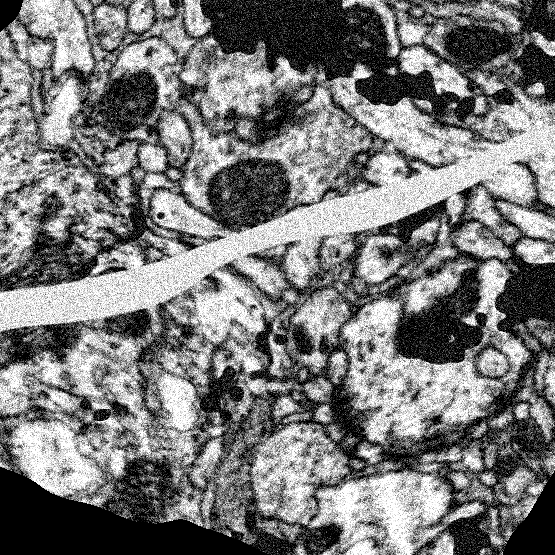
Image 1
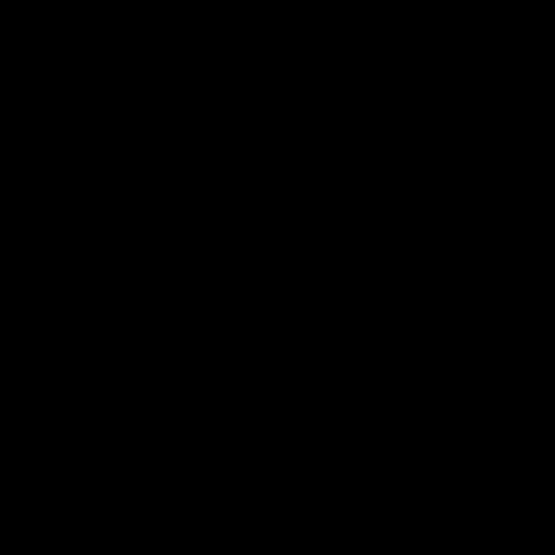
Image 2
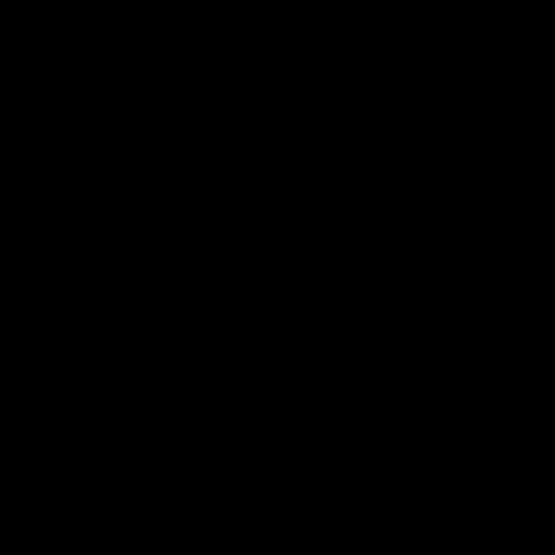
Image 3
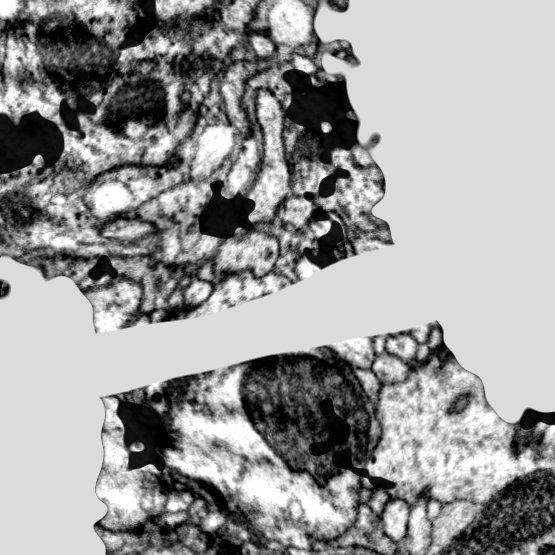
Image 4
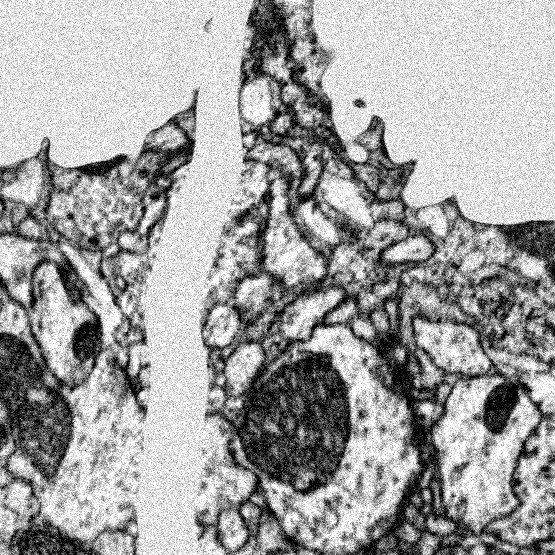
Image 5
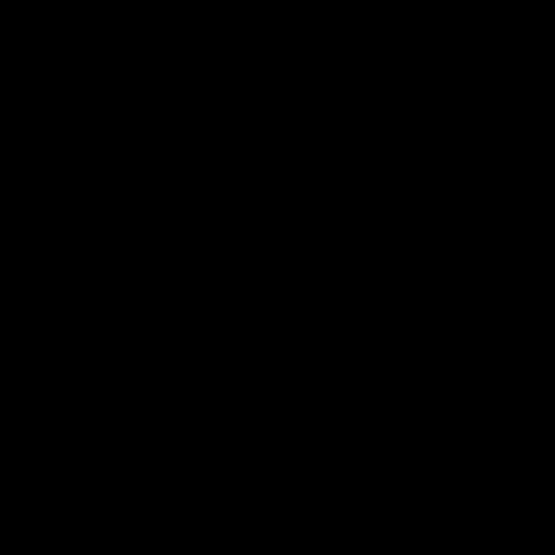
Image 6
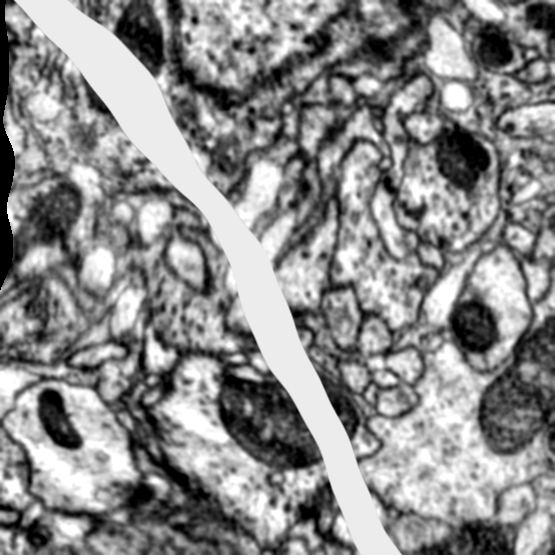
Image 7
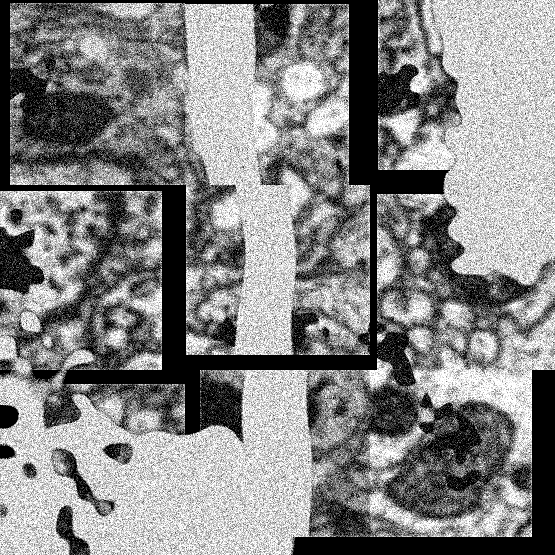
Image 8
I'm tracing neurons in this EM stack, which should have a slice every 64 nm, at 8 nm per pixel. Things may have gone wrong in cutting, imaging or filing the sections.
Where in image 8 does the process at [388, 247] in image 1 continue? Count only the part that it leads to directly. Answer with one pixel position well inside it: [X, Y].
[460, 315]

